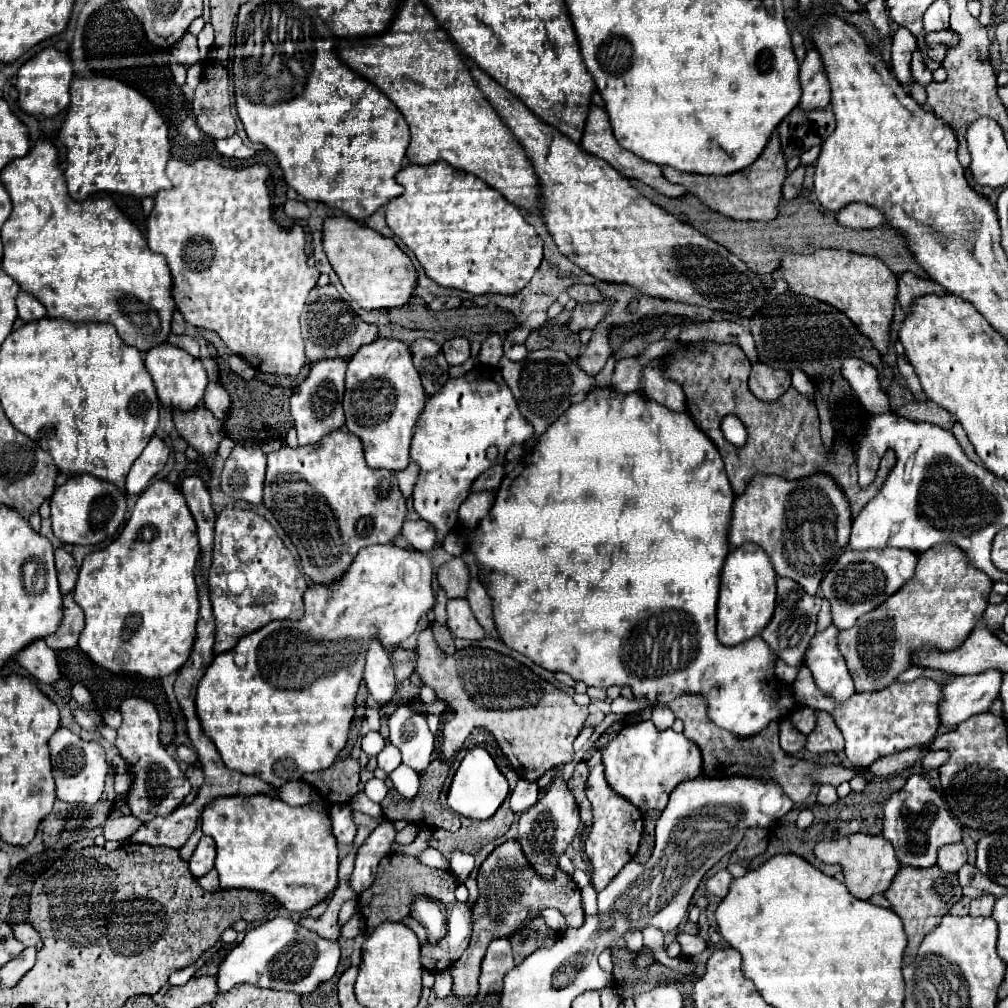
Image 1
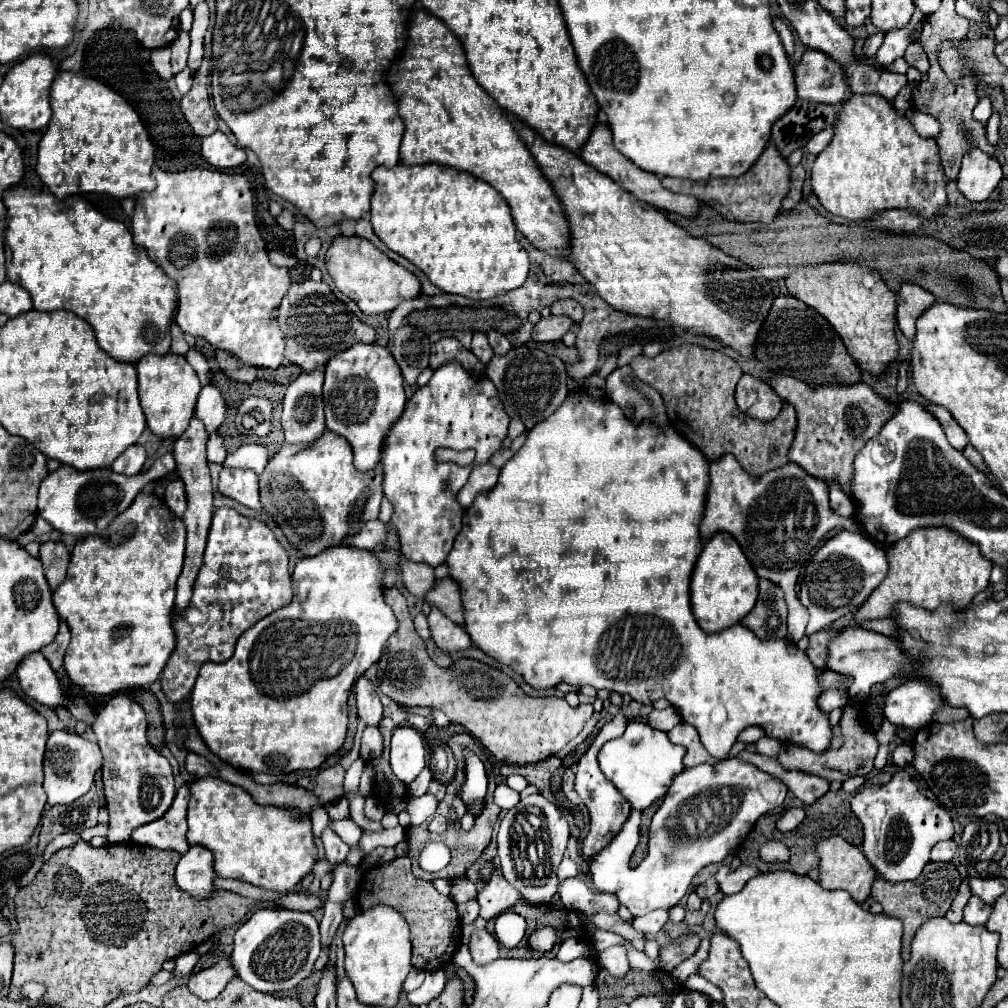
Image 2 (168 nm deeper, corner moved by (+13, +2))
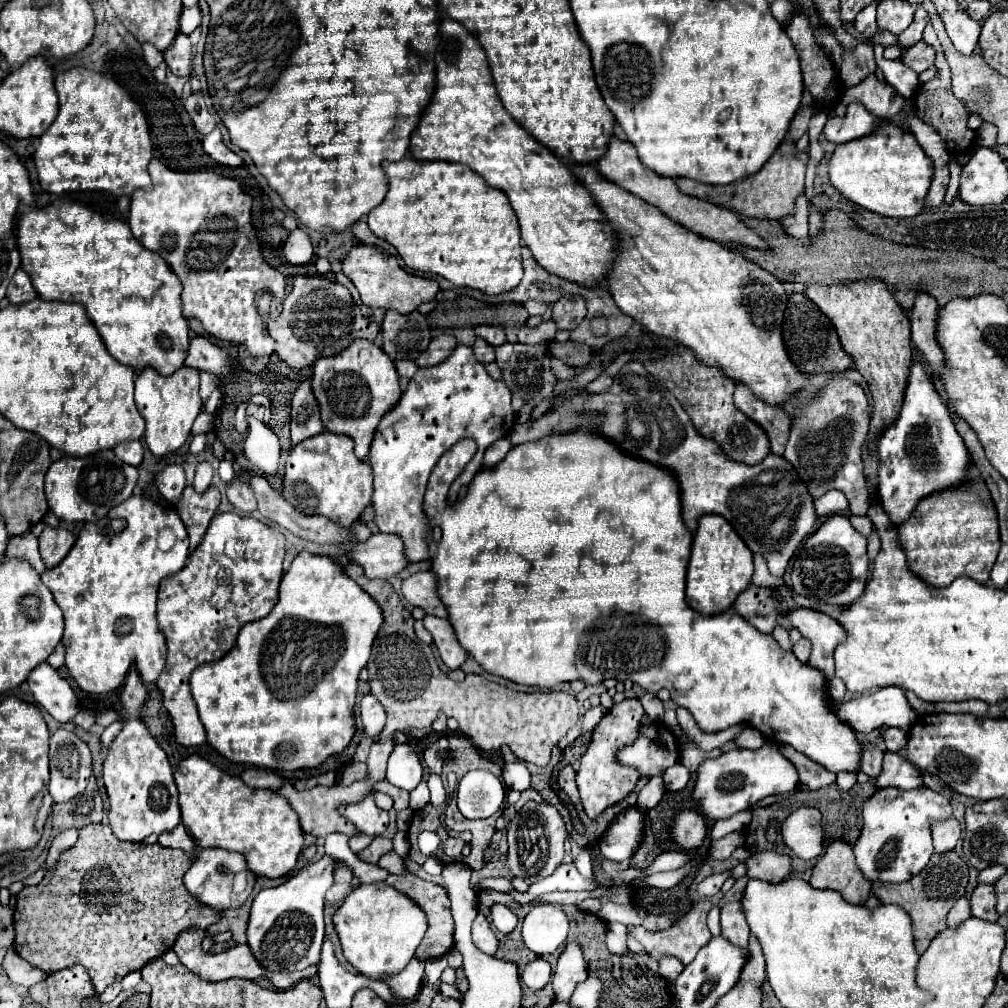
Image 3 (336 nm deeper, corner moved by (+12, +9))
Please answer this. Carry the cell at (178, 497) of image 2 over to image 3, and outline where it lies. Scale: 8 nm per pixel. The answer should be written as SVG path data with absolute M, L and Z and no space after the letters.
M167 465L155 473L157 491L171 503L177 503L185 489L185 473L181 465Z

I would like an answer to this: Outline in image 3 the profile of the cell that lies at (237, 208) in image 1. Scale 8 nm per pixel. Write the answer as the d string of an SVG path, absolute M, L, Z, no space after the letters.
M151 161L149 175L153 179L153 189L135 191L131 195L129 227L135 239L145 245L145 249L159 253L167 261L167 265L171 265L173 273L181 279L185 317L199 319L205 331L217 339L245 345L255 357L271 355L273 339L265 333L261 315L257 313L255 293L261 289L267 289L271 293L285 293L287 281L261 257L261 247L251 225L251 197L235 179L221 177L215 171L179 173L163 167L159 161Z

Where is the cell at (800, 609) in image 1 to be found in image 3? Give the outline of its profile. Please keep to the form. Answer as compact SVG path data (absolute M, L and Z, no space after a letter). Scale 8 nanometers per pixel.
M749 585L733 603L735 613L739 613L747 623L751 623L761 633L771 633L775 625L783 619L779 615L781 603L773 597L775 591L767 587Z

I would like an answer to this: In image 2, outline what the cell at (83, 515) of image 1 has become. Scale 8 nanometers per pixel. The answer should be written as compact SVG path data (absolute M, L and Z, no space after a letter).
M60 466L50 472L38 492L38 516L44 518L54 530L66 536L96 536L104 532L110 522L120 516L134 500L134 496L148 484L146 472L138 476L118 476L110 468L78 472L70 466Z

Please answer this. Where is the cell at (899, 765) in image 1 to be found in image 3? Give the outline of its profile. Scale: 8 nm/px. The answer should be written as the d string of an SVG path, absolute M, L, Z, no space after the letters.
M863 745L861 771L875 779L875 777L879 777L881 769L883 769L883 753L877 747L873 747L873 745Z

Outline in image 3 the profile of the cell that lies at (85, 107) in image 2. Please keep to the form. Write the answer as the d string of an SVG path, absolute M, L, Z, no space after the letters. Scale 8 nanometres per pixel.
M75 67L57 75L55 89L59 95L59 115L39 137L39 147L33 155L41 189L55 195L73 191L107 191L117 197L131 195L135 189L149 191L151 177L147 173L147 165L153 155L153 143L149 137L145 113L135 103L135 99L117 81L83 67Z

